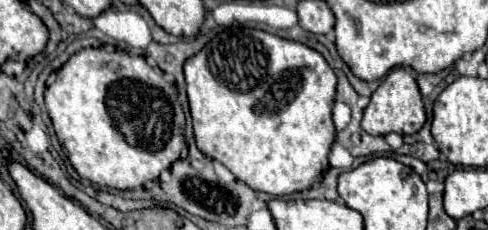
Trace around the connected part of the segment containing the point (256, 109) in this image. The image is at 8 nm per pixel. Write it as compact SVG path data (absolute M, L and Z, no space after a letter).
M227 28L195 56L187 58L183 72L197 148L205 156L219 160L237 180L253 190L283 196L307 190L323 176L323 168L329 166L329 148L335 140L331 110L337 76L317 50L257 28Z

